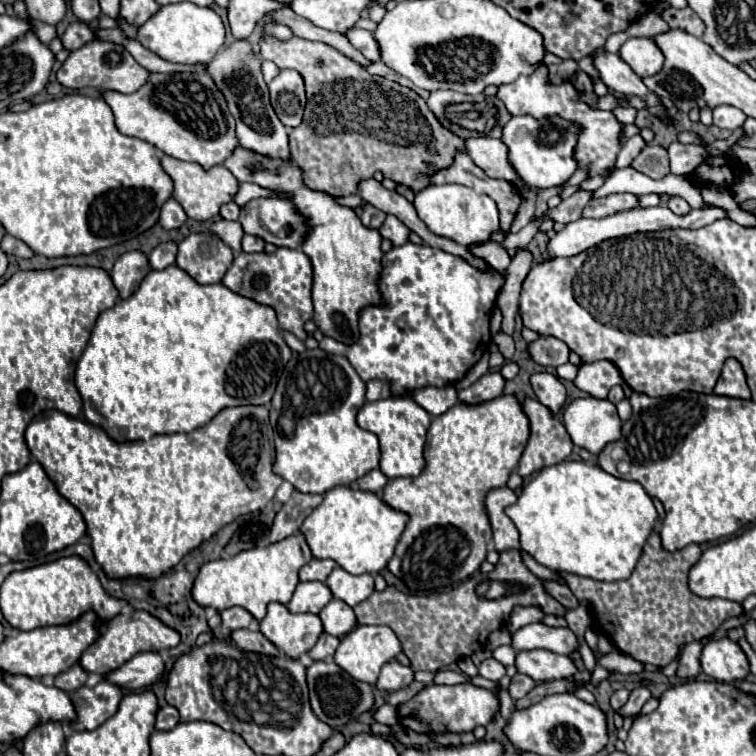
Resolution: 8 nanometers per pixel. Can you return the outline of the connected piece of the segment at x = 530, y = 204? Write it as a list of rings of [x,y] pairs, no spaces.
[[[529,189],[529,191],[523,195],[523,203],[521,203],[521,209],[519,209],[513,225],[511,225],[511,231],[517,233],[519,229],[523,229],[523,227],[533,219],[533,215],[535,215],[535,193]]]

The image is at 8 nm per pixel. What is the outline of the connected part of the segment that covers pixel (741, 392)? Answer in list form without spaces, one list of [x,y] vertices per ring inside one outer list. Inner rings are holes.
[[[729,359],[723,365],[721,377],[713,389],[715,395],[723,395],[723,397],[737,397],[737,399],[751,399],[749,387],[745,383],[745,373],[739,365],[739,361]]]

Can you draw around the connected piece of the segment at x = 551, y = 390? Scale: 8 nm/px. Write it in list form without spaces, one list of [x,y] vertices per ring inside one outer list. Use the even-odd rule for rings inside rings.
[[[535,373],[531,377],[531,385],[537,399],[551,411],[553,417],[557,417],[561,407],[565,405],[565,387],[561,385],[561,381],[549,373]]]

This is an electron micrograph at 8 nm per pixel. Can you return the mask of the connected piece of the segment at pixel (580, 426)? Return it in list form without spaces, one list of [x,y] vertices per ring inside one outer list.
[[[575,399],[563,413],[563,425],[573,445],[593,455],[621,437],[621,419],[615,405],[607,399]]]

